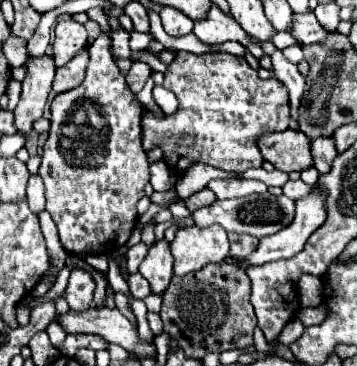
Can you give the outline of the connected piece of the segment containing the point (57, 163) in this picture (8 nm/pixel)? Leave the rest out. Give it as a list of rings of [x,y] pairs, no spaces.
[[[103,32],[89,46],[89,64],[85,80],[79,88],[57,94],[51,102],[51,128],[43,144],[39,176],[45,184],[45,210],[59,228],[59,240],[73,256],[111,254],[125,246],[131,230],[137,224],[137,202],[145,196],[143,188],[149,182],[147,154],[141,148],[141,114],[143,108],[127,88],[125,78],[109,52],[109,32]]]

